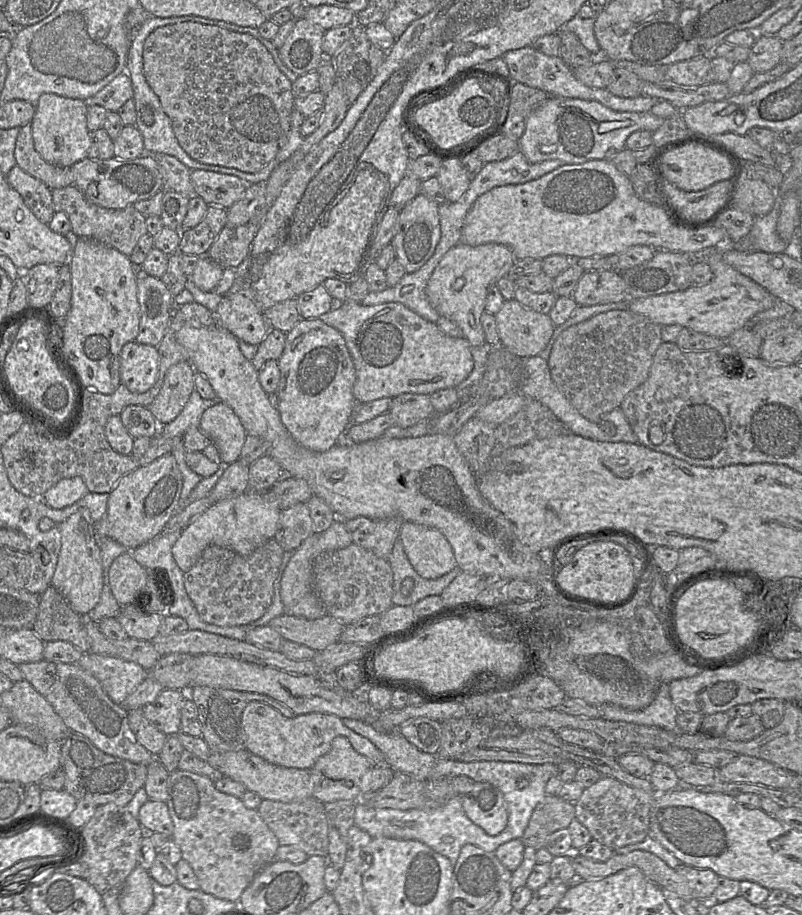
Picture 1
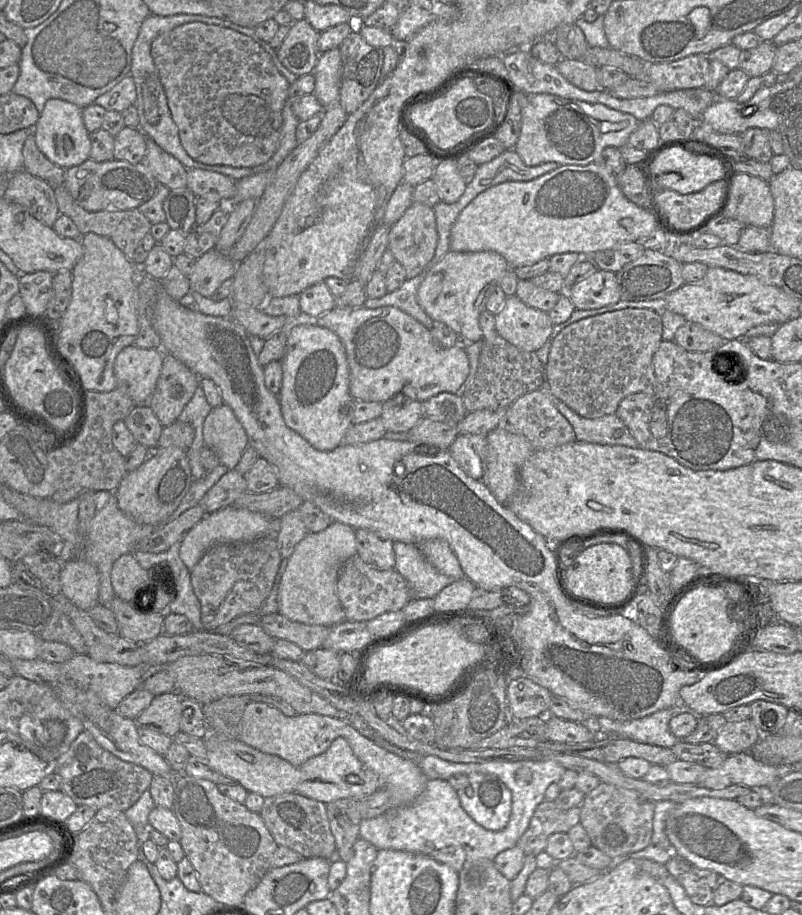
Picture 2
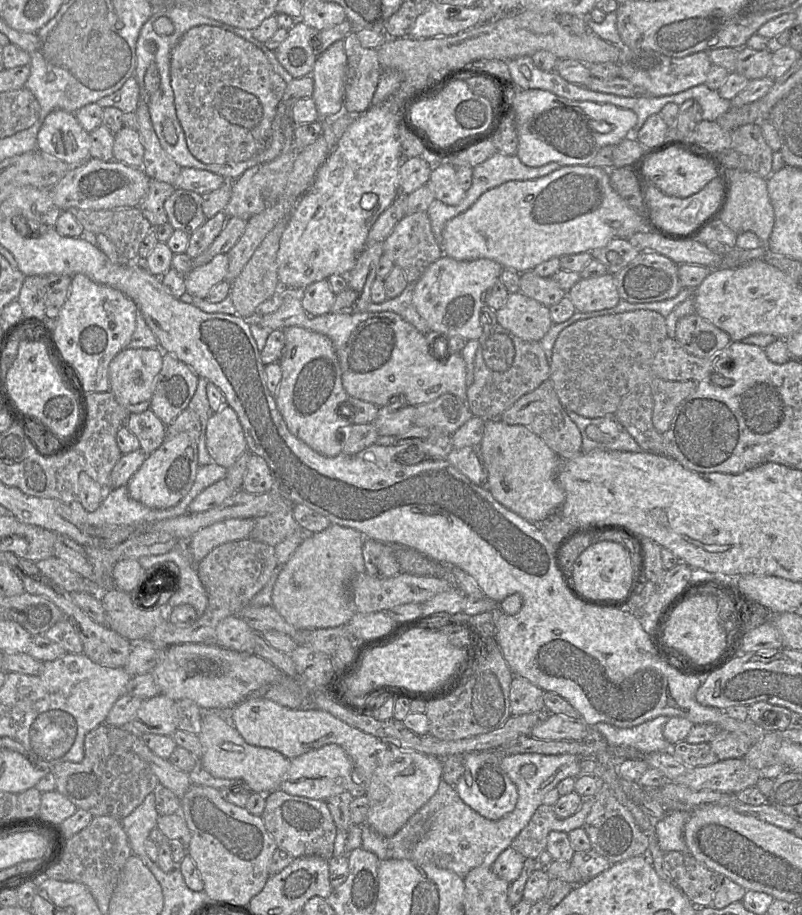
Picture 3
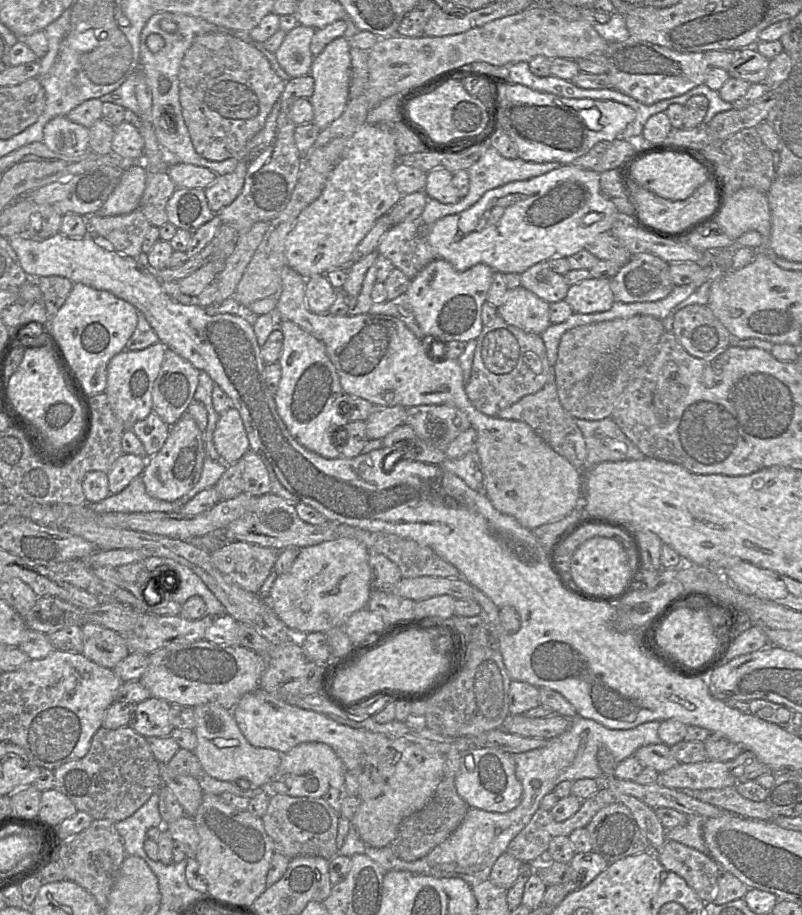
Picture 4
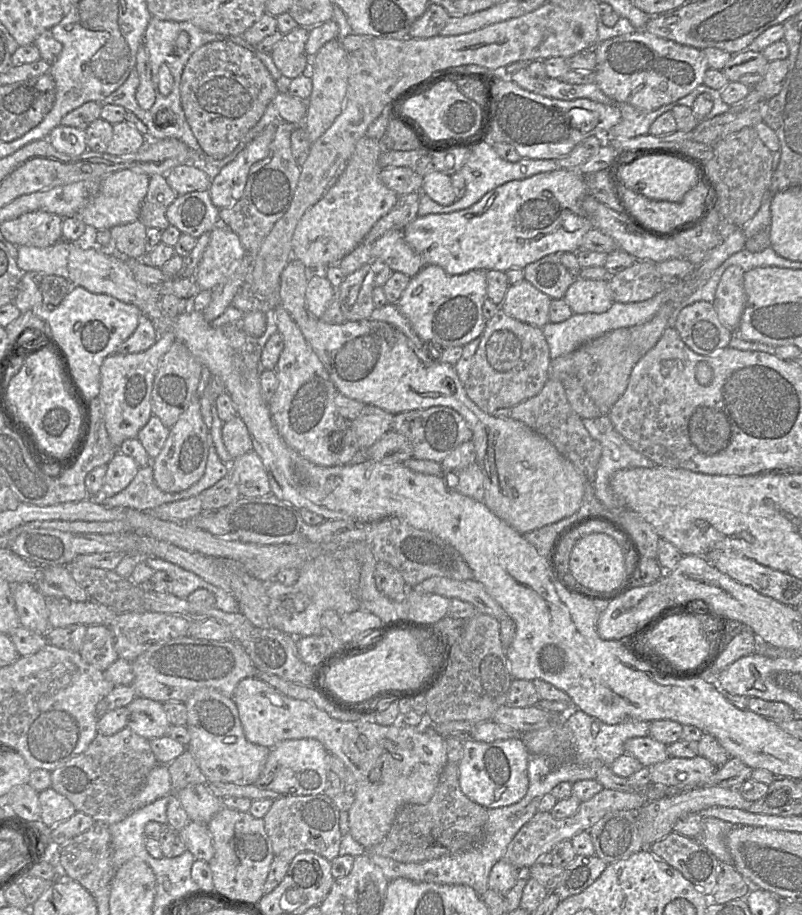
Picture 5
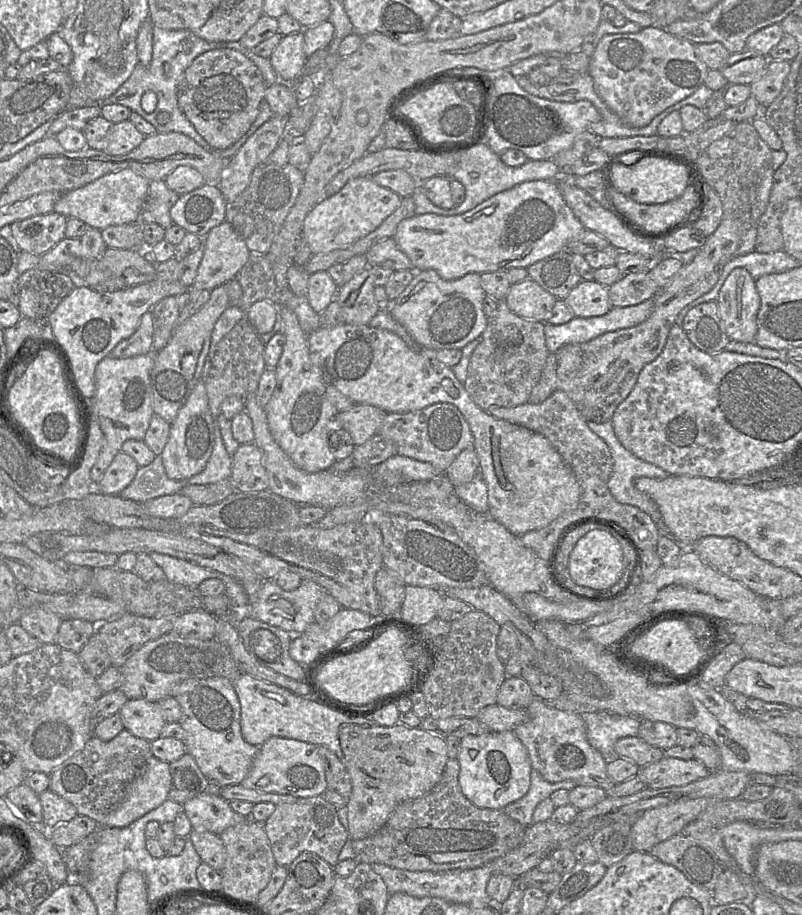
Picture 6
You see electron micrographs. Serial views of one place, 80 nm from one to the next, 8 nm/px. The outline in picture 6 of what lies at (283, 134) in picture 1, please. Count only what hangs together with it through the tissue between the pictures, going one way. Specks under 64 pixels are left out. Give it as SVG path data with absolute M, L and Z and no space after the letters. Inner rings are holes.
M230 48L213 49L196 57L183 73L178 85L178 105L212 148L226 149L249 130L268 86L260 69L244 54Z

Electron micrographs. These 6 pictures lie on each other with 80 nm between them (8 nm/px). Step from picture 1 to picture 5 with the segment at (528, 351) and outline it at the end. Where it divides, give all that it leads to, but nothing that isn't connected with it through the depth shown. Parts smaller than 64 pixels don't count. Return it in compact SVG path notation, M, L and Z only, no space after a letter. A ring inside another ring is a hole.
M523 279L508 287L500 308L518 321L542 328L549 322L551 300L548 295Z

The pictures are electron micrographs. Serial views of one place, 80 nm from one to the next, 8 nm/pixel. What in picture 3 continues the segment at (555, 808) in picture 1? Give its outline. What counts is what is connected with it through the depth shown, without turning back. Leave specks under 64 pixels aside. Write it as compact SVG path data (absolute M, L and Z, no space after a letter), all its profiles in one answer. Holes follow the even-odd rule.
M584 798L576 813L560 819L556 816L553 806L541 804L510 847L524 858L538 858L546 850L547 837L550 832L558 831L568 834L574 829L583 827L592 805L593 798Z

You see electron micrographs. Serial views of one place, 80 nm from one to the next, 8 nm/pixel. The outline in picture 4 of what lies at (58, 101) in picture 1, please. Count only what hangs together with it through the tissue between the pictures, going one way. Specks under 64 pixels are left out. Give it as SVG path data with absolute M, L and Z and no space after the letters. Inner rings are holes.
M57 116L44 126L42 141L57 154L78 156L89 150L89 130L66 116Z

